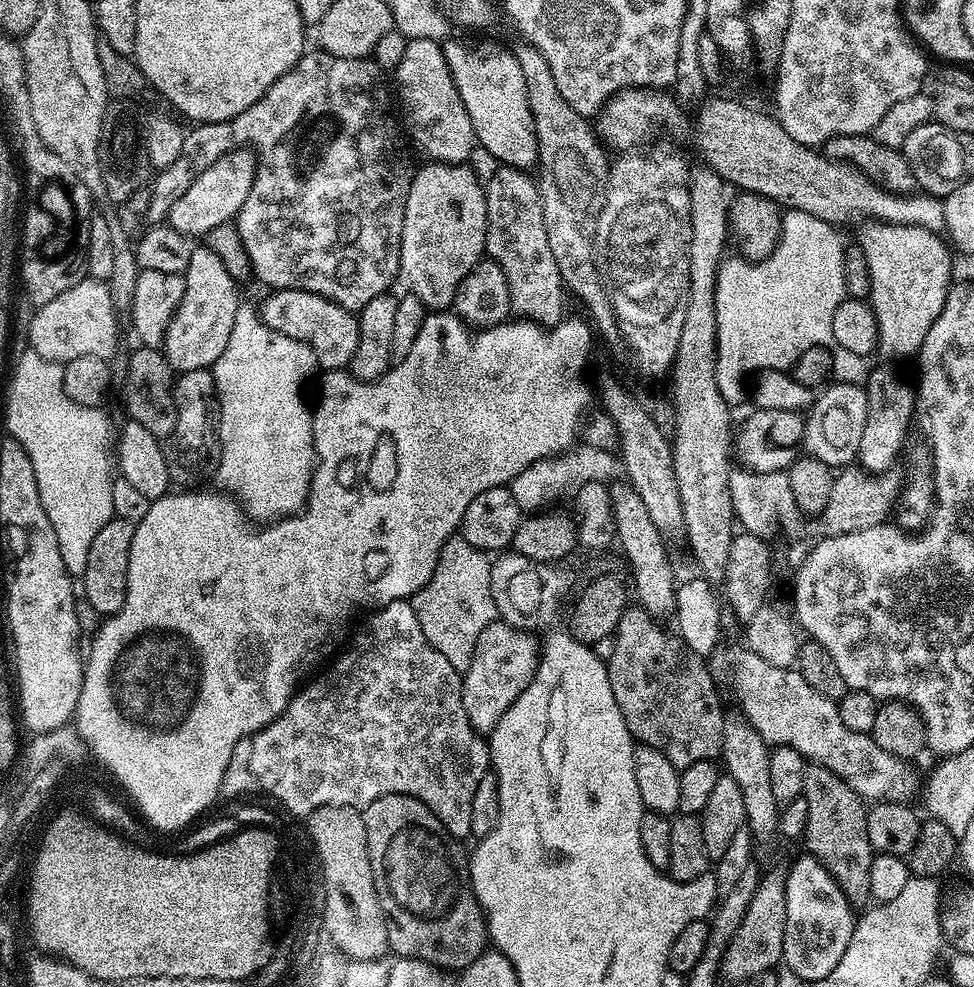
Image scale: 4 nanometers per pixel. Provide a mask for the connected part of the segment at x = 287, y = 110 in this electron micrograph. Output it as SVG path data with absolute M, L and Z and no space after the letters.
M319 50L305 51L304 55L300 57L300 61L289 72L282 74L282 78L278 78L278 82L274 82L274 86L270 86L270 90L266 90L266 94L262 98L258 98L258 102L254 102L254 106L242 110L242 114L229 120L213 124L197 123L185 131L178 159L168 168L159 169L151 181L152 193L150 194L147 219L152 222L167 221L168 212L174 206L174 202L178 202L178 198L182 198L182 194L186 194L186 190L190 190L190 182L194 182L194 178L198 178L198 174L202 174L202 170L206 170L208 166L214 166L214 162L218 162L218 158L222 158L227 152L249 148L256 158L256 177L252 183L250 194L234 223L244 243L246 254L252 263L252 276L255 279L260 279L264 284L269 284L267 286L269 289L297 288L306 290L324 296L327 300L333 300L335 304L346 310L359 313L360 308L366 306L366 302L370 302L370 298L385 295L391 289L388 287L400 276L402 218L406 210L406 194L410 194L410 182L414 171L414 164L404 157L404 152L400 149L400 140L396 137L398 120L397 117L396 120L392 117L392 108L388 105L388 88L384 85L384 80L386 80L385 73L381 72L376 61L371 58L362 60L334 58L334 54L326 54Z

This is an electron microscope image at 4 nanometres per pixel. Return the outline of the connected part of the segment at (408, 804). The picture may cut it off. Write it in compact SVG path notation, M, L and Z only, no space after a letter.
M386 794L374 802L370 802L367 808L363 809L364 825L366 826L366 838L370 850L370 870L374 874L374 890L378 894L378 902L382 906L382 914L386 918L386 930L388 931L388 947L397 957L409 960L421 960L427 964L435 964L439 968L459 970L469 968L474 961L484 955L490 944L488 934L488 922L480 902L472 892L472 881L468 874L470 863L469 853L464 853L464 848L459 839L451 836L442 826L440 819L432 813L428 807L416 796L403 796L402 794Z

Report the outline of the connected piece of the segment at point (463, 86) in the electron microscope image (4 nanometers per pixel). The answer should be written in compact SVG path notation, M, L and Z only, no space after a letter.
M452 40L443 41L444 57L450 66L450 74L454 78L454 86L458 86L458 94L462 98L462 106L466 106L466 114L470 114L472 135L501 165L509 168L531 169L537 163L536 131L534 118L528 109L526 98L526 82L522 79L522 66L518 66L515 51L503 48L492 40Z

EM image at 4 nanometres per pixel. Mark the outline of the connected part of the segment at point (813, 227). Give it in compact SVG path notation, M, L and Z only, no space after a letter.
M797 208L785 211L782 216L782 227L780 230L780 242L769 256L764 260L750 260L739 254L733 255L734 258L725 259L718 270L716 279L716 321L718 322L718 342L716 343L716 381L720 387L720 392L725 398L740 396L744 392L744 375L747 372L759 374L770 368L781 370L791 369L798 358L802 358L805 350L810 350L810 346L831 345L834 341L834 310L838 310L840 303L846 299L844 287L846 278L844 277L844 250L846 240L839 236L837 225L822 222L822 218L814 218L814 214L806 214Z

